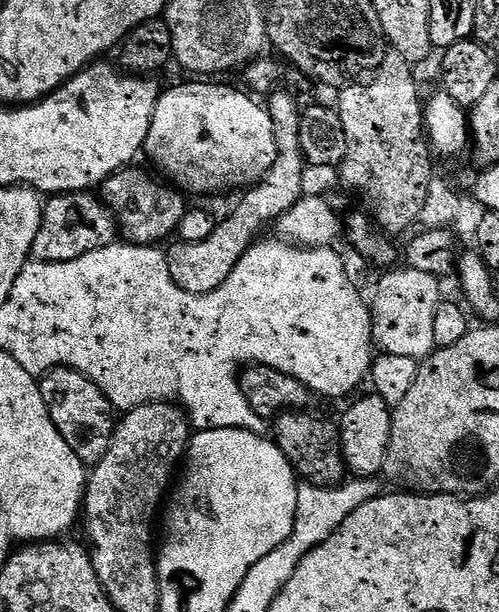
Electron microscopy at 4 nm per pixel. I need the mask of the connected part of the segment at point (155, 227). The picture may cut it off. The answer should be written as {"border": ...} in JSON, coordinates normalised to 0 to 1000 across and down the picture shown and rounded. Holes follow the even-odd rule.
{"border":[[[257,271],[244,281],[208,294],[202,302],[202,320],[228,345],[242,374],[248,394],[267,399],[325,400],[333,386],[349,387],[359,377],[359,366],[367,353],[379,345],[369,315],[337,304],[317,301],[295,281],[285,281],[273,271]],[[335,306],[335,307],[333,307]]]}

